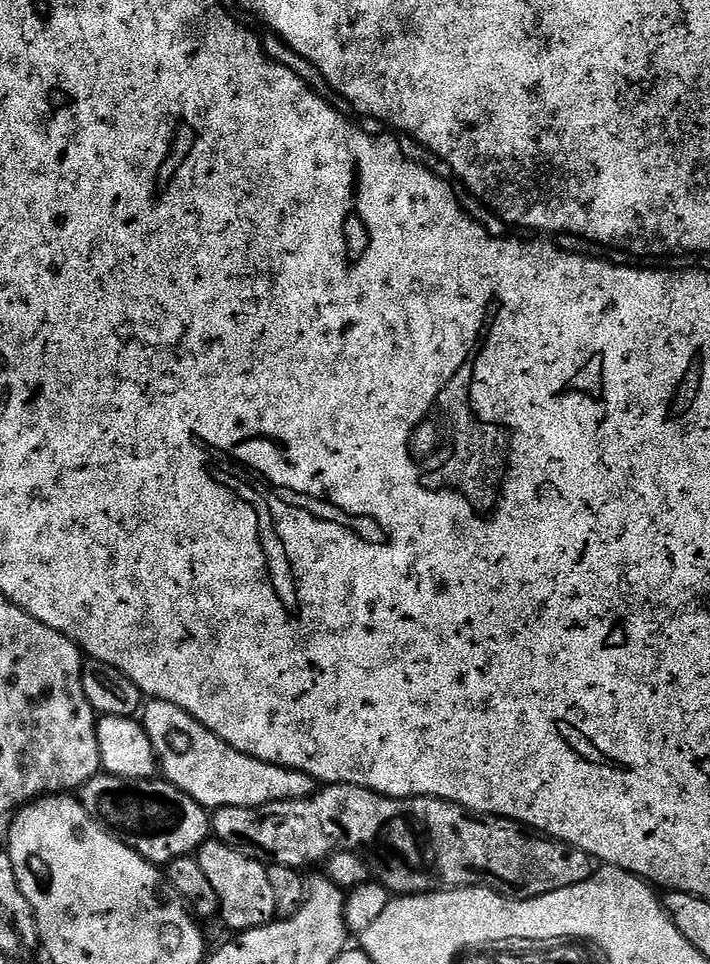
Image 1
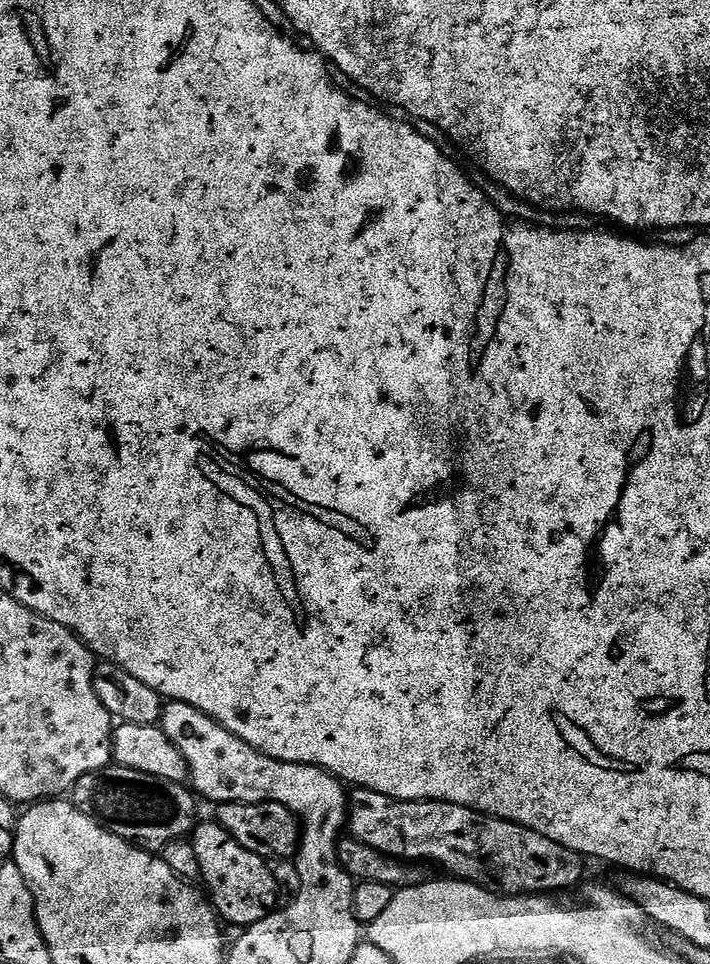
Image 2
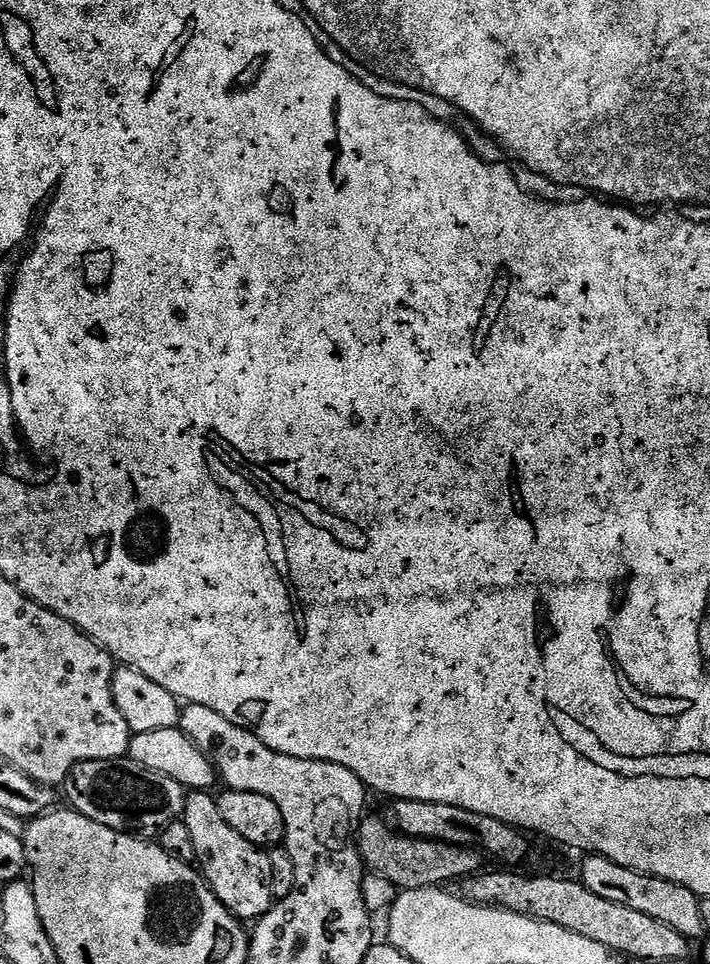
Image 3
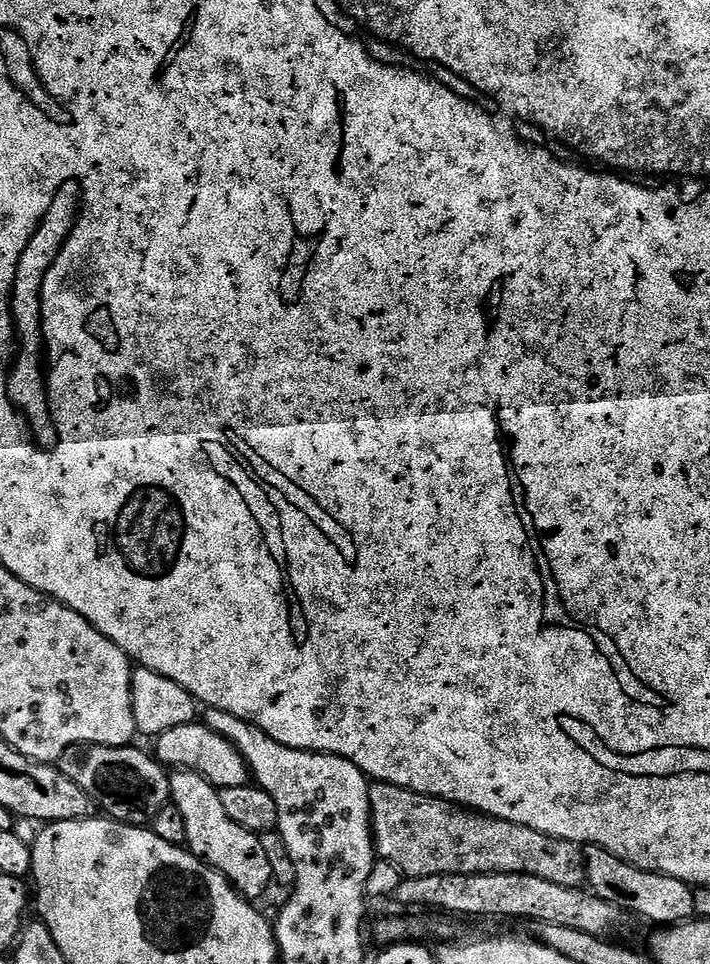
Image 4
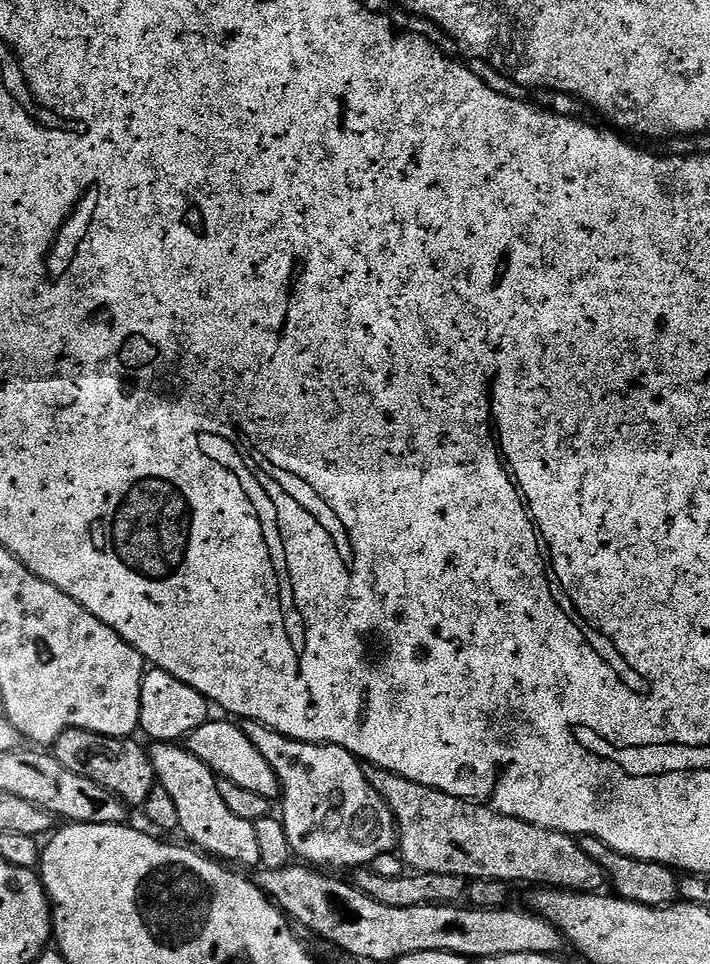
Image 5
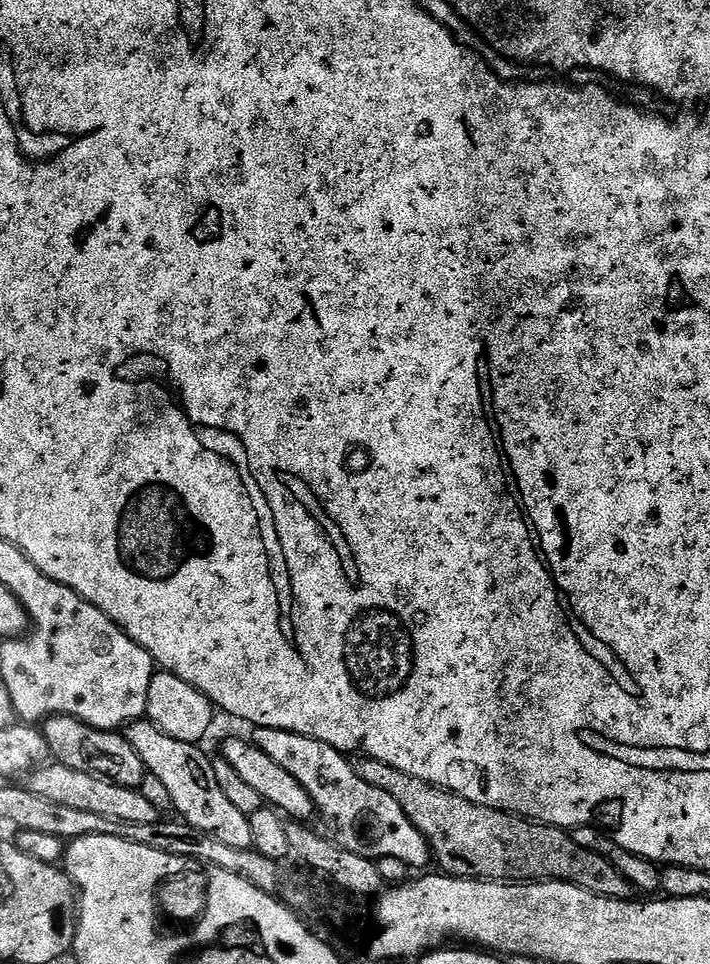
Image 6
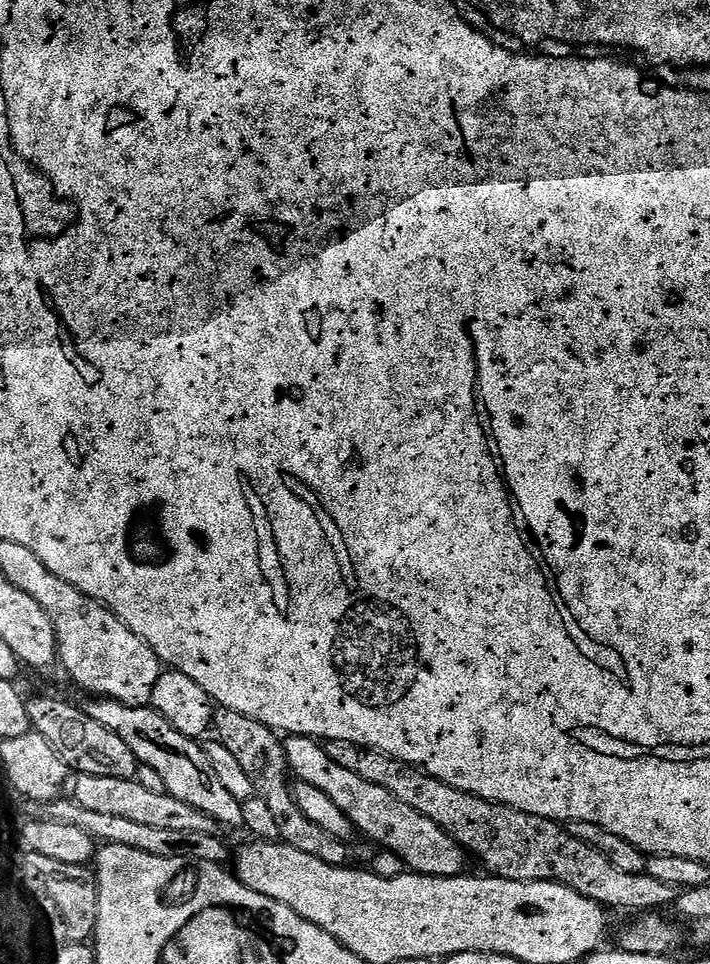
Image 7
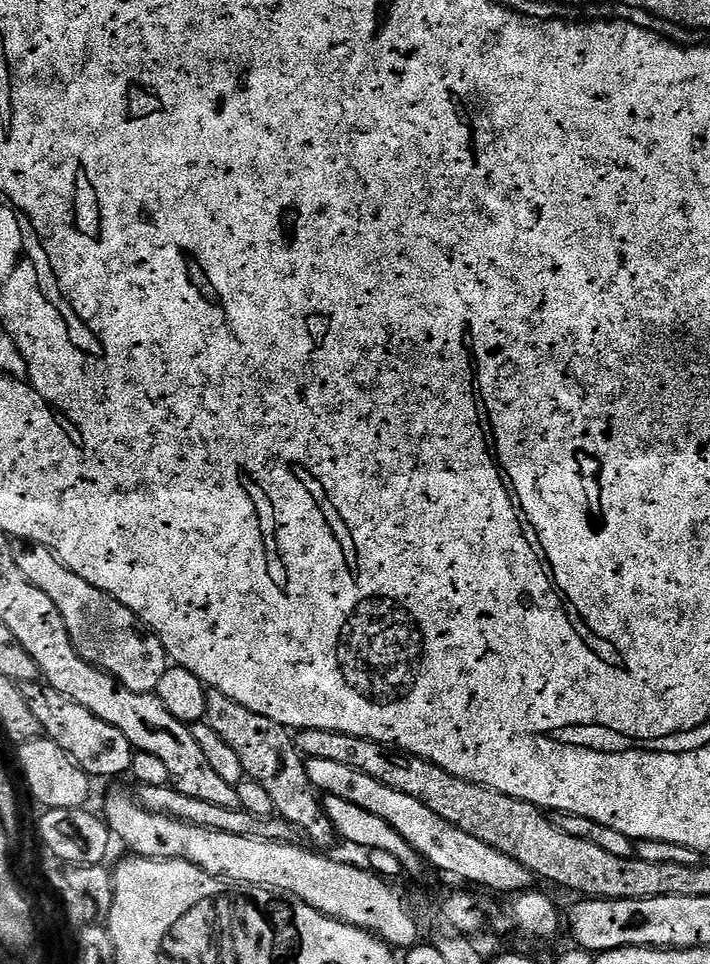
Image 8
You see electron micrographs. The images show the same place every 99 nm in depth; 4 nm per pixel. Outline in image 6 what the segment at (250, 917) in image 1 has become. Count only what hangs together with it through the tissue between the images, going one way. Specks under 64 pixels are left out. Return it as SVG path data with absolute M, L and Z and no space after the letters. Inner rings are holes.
M147 718L127 725L126 735L130 746L138 750L138 758L142 758L147 775L159 778L166 786L175 815L183 823L202 830L207 836L218 838L218 842L225 846L252 846L248 816L236 809L227 800L226 794L222 794L222 786L218 786L218 778L214 778L212 760L204 757L203 747L178 742L178 738L162 734L162 730L155 728Z

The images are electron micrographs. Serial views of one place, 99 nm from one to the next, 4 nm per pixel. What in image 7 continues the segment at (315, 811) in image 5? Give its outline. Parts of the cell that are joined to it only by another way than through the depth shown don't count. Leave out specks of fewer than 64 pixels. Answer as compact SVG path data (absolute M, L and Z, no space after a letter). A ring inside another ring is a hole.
M288 736L284 740L284 749L288 759L291 775L296 780L310 782L310 786L318 786L342 810L352 823L353 829L360 832L368 840L373 840L385 852L398 854L402 862L413 872L421 876L459 876L465 871L466 853L458 841L446 830L440 828L438 822L426 818L414 806L406 806L390 790L378 786L374 782L366 782L354 770L346 770L346 766L338 766L330 754L326 754L323 743L311 736Z

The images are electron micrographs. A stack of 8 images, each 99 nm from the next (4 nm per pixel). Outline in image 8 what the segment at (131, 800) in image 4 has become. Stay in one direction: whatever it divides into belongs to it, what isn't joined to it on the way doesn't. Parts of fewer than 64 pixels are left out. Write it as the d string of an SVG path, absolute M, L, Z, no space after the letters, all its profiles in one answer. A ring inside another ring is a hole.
M46 683L22 684L20 692L26 698L26 706L30 706L34 718L38 718L41 733L58 746L62 746L62 750L66 750L66 754L70 754L70 758L74 758L76 765L88 773L89 777L131 773L134 749L130 738L126 738L126 734L122 734L118 726L102 722L102 718L90 714L86 706L78 706L78 702L66 698L66 694L58 694L58 690Z

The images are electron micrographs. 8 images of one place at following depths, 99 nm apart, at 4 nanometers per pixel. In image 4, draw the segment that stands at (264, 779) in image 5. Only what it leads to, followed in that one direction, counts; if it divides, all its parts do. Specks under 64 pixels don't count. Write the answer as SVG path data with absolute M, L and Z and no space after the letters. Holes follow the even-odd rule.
M193 722L186 726L174 726L174 730L166 730L166 734L155 737L154 755L165 768L196 772L215 788L230 786L246 786L250 783L248 763L238 754L236 745L231 744L222 734L210 730L203 722Z

